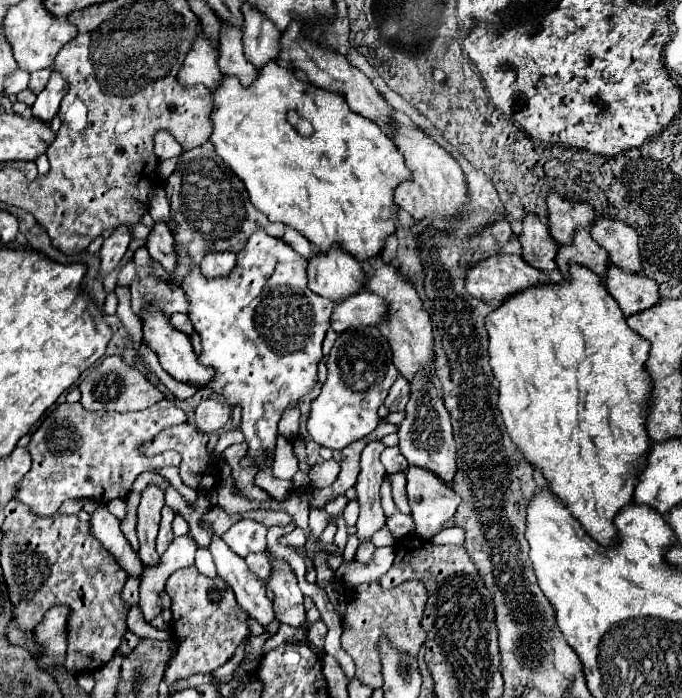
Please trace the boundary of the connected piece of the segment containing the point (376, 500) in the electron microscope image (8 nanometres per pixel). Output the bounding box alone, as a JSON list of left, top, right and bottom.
[356,439,386,539]

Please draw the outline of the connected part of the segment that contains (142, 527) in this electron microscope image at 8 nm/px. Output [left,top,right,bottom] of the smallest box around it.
[138,487,164,565]

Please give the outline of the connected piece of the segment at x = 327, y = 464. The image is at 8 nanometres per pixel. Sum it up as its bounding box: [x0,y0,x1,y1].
[308,459,340,487]

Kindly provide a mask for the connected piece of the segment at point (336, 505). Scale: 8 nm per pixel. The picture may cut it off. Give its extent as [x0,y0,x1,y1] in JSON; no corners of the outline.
[326,497,348,520]

